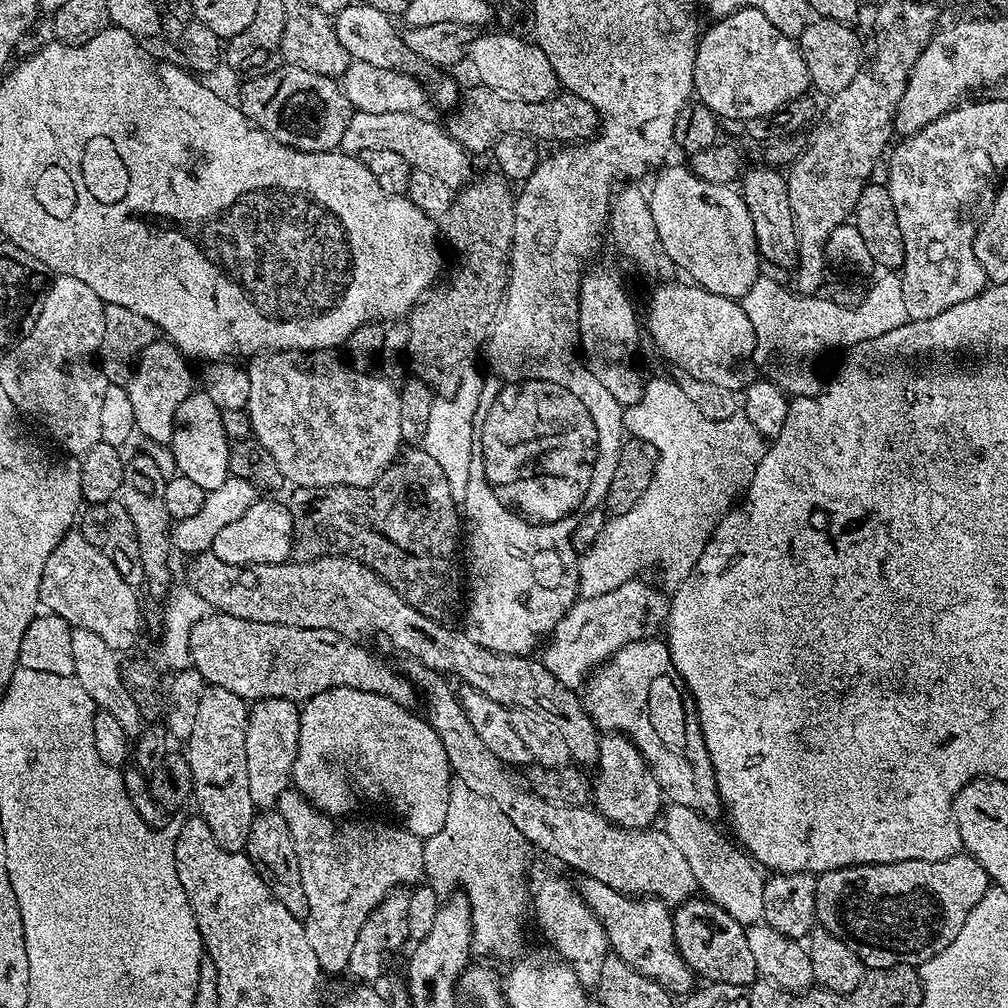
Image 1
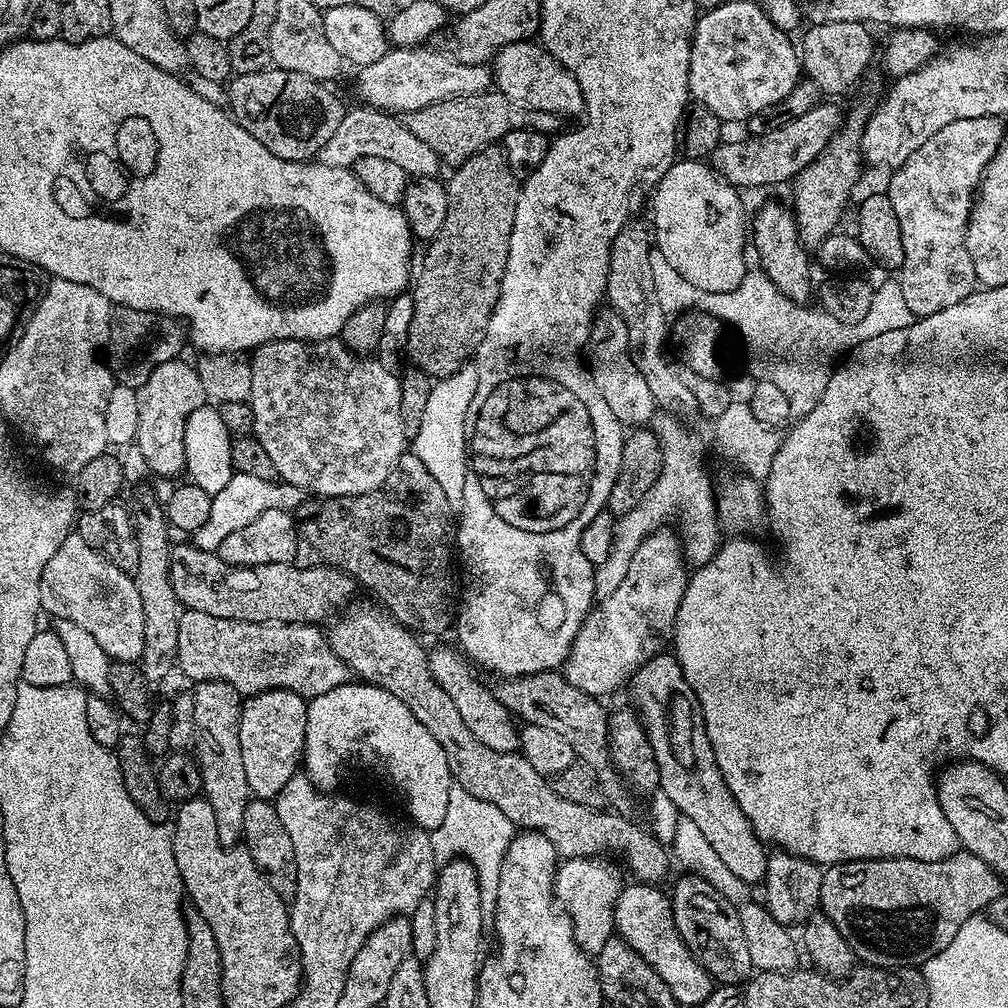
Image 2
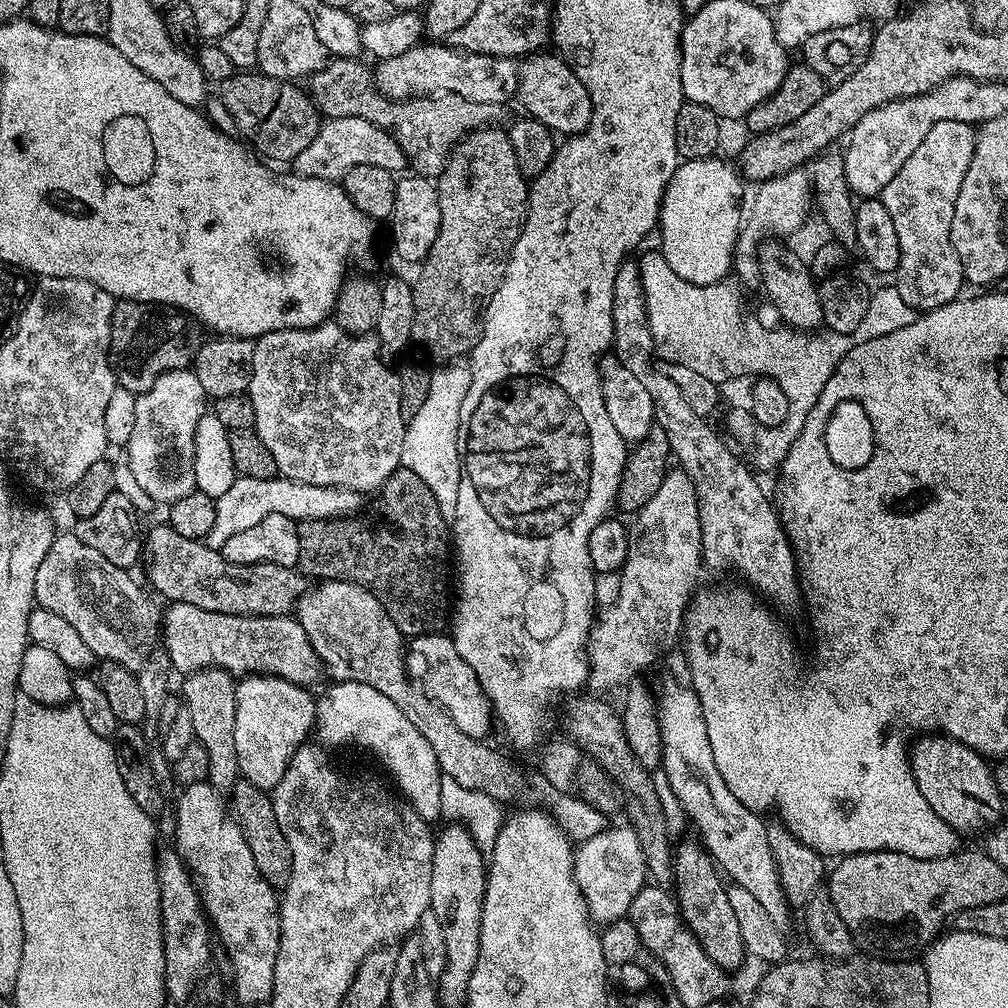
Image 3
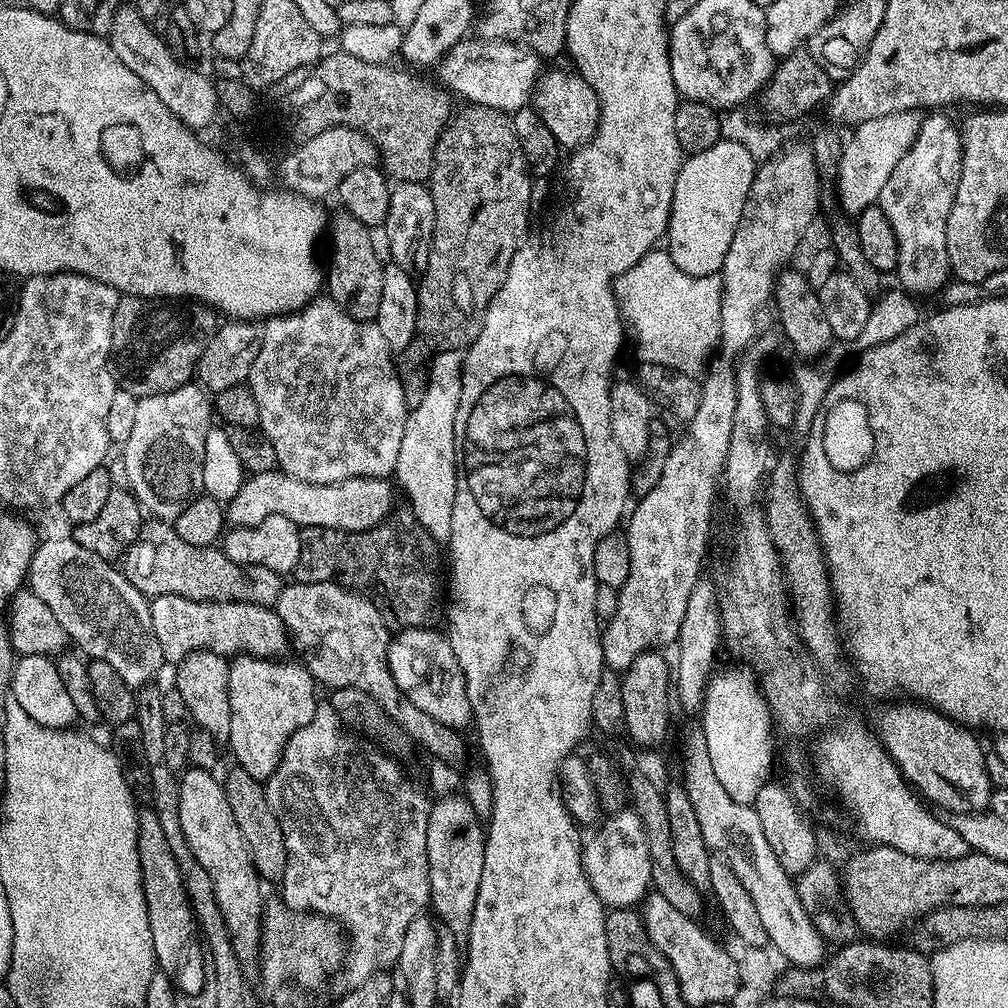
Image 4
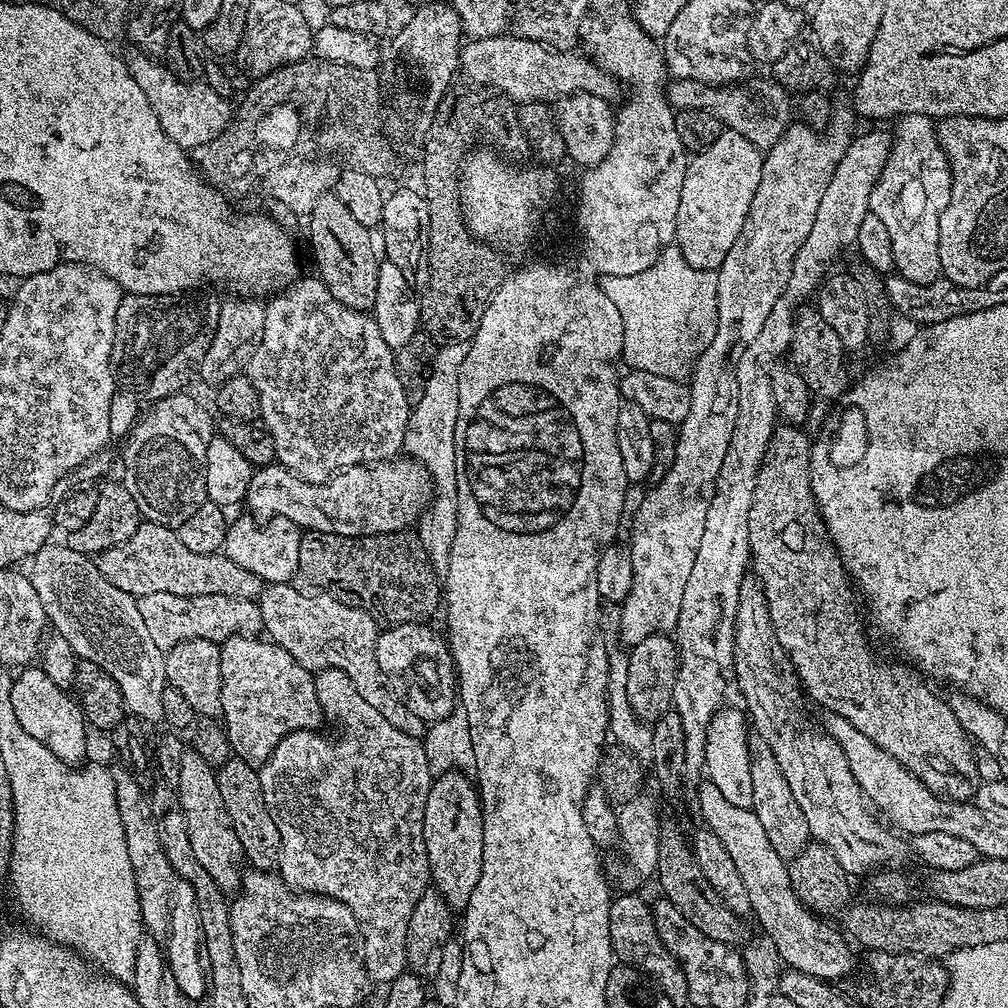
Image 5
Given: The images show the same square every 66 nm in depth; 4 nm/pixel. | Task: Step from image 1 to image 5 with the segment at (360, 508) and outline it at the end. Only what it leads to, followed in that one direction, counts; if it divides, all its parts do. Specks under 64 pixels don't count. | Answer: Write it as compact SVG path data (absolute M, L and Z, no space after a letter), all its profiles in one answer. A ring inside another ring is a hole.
M408 530L377 536L343 536L305 531L298 546L298 570L294 583L301 590L315 590L344 604L364 608L388 626L427 624L433 619L431 616L442 608L442 580L438 570L430 562L419 535Z

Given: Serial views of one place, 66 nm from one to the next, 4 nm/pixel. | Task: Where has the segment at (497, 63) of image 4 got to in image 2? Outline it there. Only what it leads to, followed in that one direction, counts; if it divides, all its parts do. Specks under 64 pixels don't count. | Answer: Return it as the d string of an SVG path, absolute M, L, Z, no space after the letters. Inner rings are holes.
M430 46L393 47L378 62L359 65L357 72L356 92L364 99L361 101L389 114L411 114L451 96L476 96L494 84L491 71L484 64L462 64L456 57Z

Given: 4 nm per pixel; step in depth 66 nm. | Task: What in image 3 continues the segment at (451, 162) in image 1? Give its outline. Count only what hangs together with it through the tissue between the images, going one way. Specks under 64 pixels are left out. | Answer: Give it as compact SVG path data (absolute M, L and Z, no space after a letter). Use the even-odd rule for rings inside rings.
M347 116L325 119L314 142L310 142L310 146L306 146L302 154L298 154L294 168L299 175L336 182L354 166L382 166L382 170L400 174L409 164L402 146L384 128L378 127L374 122L366 122L366 118Z

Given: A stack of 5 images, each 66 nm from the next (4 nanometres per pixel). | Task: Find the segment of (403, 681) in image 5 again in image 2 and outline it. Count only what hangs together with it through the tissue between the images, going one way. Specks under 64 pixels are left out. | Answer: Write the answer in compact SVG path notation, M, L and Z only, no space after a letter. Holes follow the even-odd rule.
M436 648L428 652L428 668L432 671L432 677L438 682L438 686L442 686L442 690L446 690L446 694L450 694L450 699L458 714L462 714L462 722L466 722L470 734L474 734L474 738L478 738L482 746L490 746L490 750L517 751L520 747L520 733L513 713L508 712L502 702L498 702L495 691L491 687L487 688L472 673L470 667L472 666L465 657L454 648Z

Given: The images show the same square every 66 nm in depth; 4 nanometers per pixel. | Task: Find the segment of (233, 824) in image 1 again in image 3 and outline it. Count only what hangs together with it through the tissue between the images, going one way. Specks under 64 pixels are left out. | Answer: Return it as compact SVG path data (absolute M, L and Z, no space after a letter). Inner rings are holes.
M203 668L197 672L190 672L183 677L183 680L184 696L182 695L182 700L186 705L186 711L190 714L190 722L194 722L195 743L202 745L206 750L206 758L208 759L207 783L213 784L221 794L231 793L237 780L241 779L238 753L234 751L234 710L236 709L237 681L231 672L221 668Z

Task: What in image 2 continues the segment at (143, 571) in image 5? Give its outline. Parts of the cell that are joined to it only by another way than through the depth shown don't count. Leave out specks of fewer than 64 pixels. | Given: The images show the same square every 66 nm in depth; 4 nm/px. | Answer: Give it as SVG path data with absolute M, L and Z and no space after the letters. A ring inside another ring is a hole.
M185 542L171 549L172 561L170 562L170 582L174 586L174 594L180 599L181 605L185 609L201 612L202 614L214 614L214 618L230 618L238 622L286 622L287 624L315 624L323 625L325 622L331 621L341 610L349 607L348 599L352 596L352 591L358 588L357 581L349 576L347 572L341 572L339 568L329 568L321 566L319 568L299 568L294 562L291 564L259 564L258 566L242 566L237 568L229 566L228 563L221 558L216 552L203 552L191 542Z

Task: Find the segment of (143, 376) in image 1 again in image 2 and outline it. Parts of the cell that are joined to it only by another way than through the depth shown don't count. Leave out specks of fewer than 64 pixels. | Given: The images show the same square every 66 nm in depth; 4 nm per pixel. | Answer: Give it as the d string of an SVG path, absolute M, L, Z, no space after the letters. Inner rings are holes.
M184 358L163 360L150 374L150 378L140 388L136 389L138 398L138 434L134 441L135 447L140 447L140 456L148 463L152 472L160 476L176 476L185 471L186 446L184 435L186 434L186 418L194 410L198 410L206 400L202 390L202 382L198 382L198 374L191 363L187 364Z

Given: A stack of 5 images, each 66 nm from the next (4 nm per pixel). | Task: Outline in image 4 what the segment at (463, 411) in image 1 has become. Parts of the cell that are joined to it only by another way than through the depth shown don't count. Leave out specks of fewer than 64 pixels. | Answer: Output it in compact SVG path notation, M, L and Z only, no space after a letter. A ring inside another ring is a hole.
M437 351L431 357L428 369L428 389L422 402L411 409L406 418L406 430L402 430L402 446L398 450L398 462L394 473L397 485L404 487L412 505L412 514L437 542L447 542L450 538L450 522L454 518L454 498L456 497L456 477L458 475L458 453L454 418L458 414L458 402L462 398L462 356L459 351Z

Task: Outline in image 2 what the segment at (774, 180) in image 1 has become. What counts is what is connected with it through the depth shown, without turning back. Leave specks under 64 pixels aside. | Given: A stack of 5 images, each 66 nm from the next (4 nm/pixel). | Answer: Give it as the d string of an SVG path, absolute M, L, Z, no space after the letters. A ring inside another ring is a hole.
M764 204L756 212L756 217L750 220L750 244L756 247L756 256L760 259L758 264L759 271L766 274L766 278L770 278L770 282L774 282L774 286L778 286L778 290L786 298L790 298L796 304L808 304L811 296L814 296L814 284L812 288L812 268L808 265L809 253L803 244L800 243L800 235L798 234L798 226L796 225L796 217L789 205L784 204Z

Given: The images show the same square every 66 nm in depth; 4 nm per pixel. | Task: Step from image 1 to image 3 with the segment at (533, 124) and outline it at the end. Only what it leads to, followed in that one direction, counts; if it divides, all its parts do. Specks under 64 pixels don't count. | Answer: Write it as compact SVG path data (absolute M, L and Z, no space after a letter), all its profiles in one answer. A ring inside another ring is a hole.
M332 58L316 73L314 83L316 107L328 118L366 118L384 128L402 146L413 173L429 178L439 177L442 165L452 149L470 132L497 123L501 105L470 102L458 94L414 96L411 100L392 100L376 90L376 77L360 58Z

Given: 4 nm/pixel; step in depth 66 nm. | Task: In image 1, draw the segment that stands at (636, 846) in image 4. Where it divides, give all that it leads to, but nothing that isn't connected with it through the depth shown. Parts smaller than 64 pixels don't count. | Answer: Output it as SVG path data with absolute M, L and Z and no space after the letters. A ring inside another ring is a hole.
M548 880L536 892L536 920L544 931L544 936L556 947L561 961L573 966L580 964L599 965L610 949L606 932L602 930L602 922L586 906L580 893L571 883L564 880Z

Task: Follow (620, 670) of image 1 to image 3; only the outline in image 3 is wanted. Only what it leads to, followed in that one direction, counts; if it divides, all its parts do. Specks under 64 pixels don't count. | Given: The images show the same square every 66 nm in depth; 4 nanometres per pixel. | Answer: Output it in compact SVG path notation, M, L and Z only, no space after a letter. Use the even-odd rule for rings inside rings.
M664 680L660 689L655 689L654 699L662 742L662 769L691 827L700 831L699 843L731 883L743 886L766 906L766 914L770 914L774 926L787 929L790 905L780 885L776 859L770 854L768 824L760 821L763 819L757 813L742 806L730 786L726 786L726 778L722 778L718 762L714 762L714 750L710 750L710 734L706 734L706 718L702 718L698 694L687 683Z

